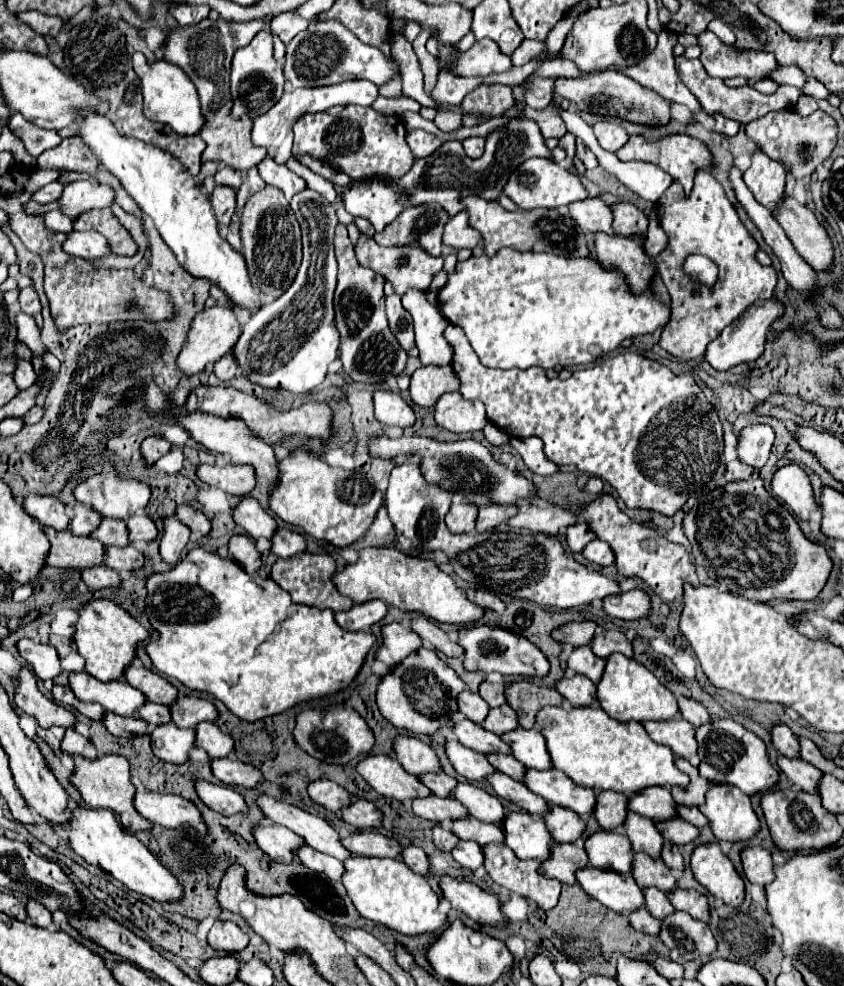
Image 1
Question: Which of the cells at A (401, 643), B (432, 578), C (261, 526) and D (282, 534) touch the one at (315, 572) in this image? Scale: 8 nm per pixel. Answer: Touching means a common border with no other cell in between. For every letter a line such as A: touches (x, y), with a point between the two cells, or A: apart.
A: apart
B: touches (338, 589)
C: apart
D: touches (291, 556)

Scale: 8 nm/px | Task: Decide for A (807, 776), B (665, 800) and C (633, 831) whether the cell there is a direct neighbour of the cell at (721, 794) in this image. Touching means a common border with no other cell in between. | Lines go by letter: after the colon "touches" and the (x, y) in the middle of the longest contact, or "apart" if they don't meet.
A: apart
B: apart
C: apart

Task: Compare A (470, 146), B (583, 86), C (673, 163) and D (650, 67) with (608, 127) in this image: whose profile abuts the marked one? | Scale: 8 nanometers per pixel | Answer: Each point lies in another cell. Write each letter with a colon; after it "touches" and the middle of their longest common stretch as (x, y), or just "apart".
A: apart
B: touches (611, 116)
C: touches (622, 145)
D: apart

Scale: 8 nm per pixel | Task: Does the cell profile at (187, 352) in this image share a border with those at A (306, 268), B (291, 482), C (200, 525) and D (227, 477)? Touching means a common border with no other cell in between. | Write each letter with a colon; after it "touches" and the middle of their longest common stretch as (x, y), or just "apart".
A: touches (236, 339)
B: apart
C: apart
D: apart

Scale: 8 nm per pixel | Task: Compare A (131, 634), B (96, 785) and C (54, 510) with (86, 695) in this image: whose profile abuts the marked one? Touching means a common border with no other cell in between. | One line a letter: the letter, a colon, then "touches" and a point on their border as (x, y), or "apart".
A: touches (100, 679)
B: apart
C: apart

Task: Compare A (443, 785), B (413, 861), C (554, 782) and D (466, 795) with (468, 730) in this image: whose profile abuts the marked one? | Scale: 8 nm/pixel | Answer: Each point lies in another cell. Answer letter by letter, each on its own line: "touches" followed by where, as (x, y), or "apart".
A: apart
B: apart
C: apart
D: apart

